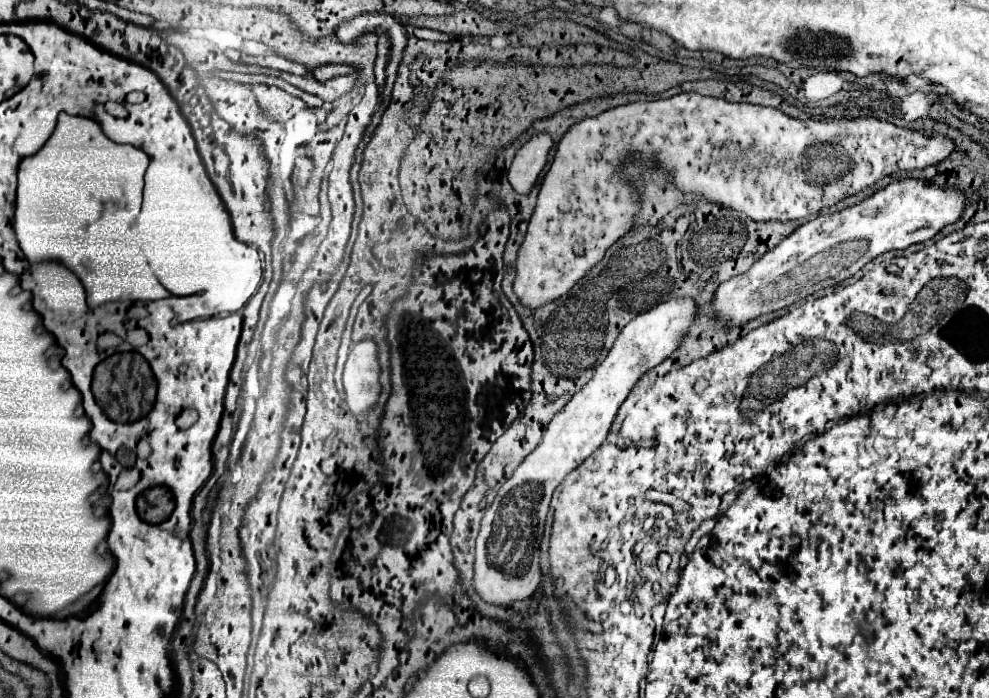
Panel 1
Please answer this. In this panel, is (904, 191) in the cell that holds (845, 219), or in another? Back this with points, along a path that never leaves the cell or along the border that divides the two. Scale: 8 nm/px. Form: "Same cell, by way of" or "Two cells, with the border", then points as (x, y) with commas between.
Same cell, by way of (889, 220), (907, 199)

